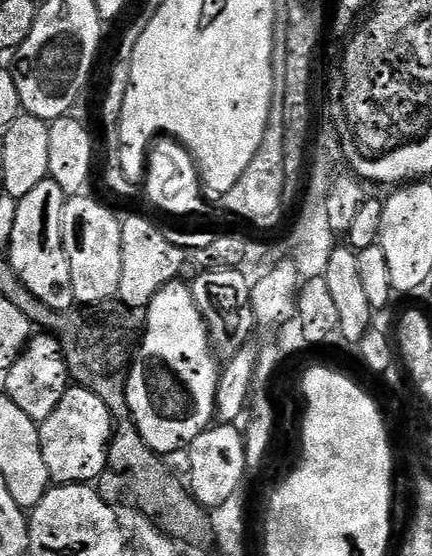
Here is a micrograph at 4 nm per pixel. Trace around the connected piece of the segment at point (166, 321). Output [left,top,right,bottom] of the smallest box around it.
[127,281,219,457]

